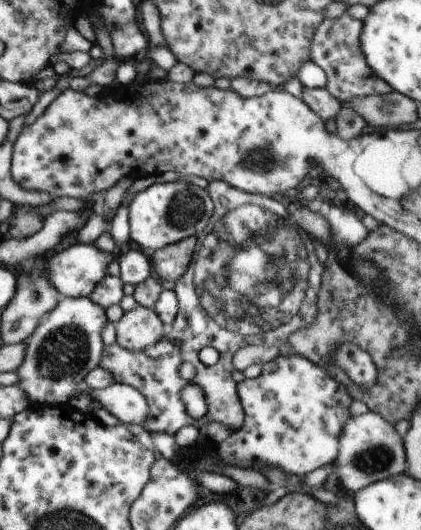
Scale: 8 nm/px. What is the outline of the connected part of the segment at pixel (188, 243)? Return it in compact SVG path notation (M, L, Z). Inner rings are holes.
M197 236L187 237L165 248L156 250L152 255L152 270L160 281L181 278L192 262L195 254Z

